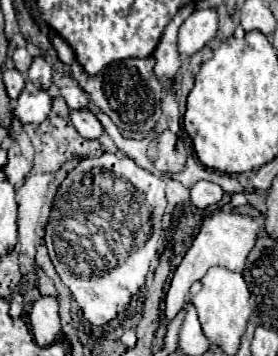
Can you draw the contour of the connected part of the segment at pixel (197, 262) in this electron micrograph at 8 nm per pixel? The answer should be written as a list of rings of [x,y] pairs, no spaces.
[[[225,209],[225,211],[215,211],[209,219],[205,219],[195,241],[191,243],[189,251],[185,253],[181,265],[177,267],[177,271],[171,279],[171,287],[165,297],[165,317],[171,321],[181,311],[183,303],[189,299],[189,287],[197,279],[201,279],[209,267],[223,265],[231,271],[243,271],[245,263],[247,263],[247,255],[255,247],[257,235],[259,235],[259,225],[249,215],[239,215],[239,213]]]

